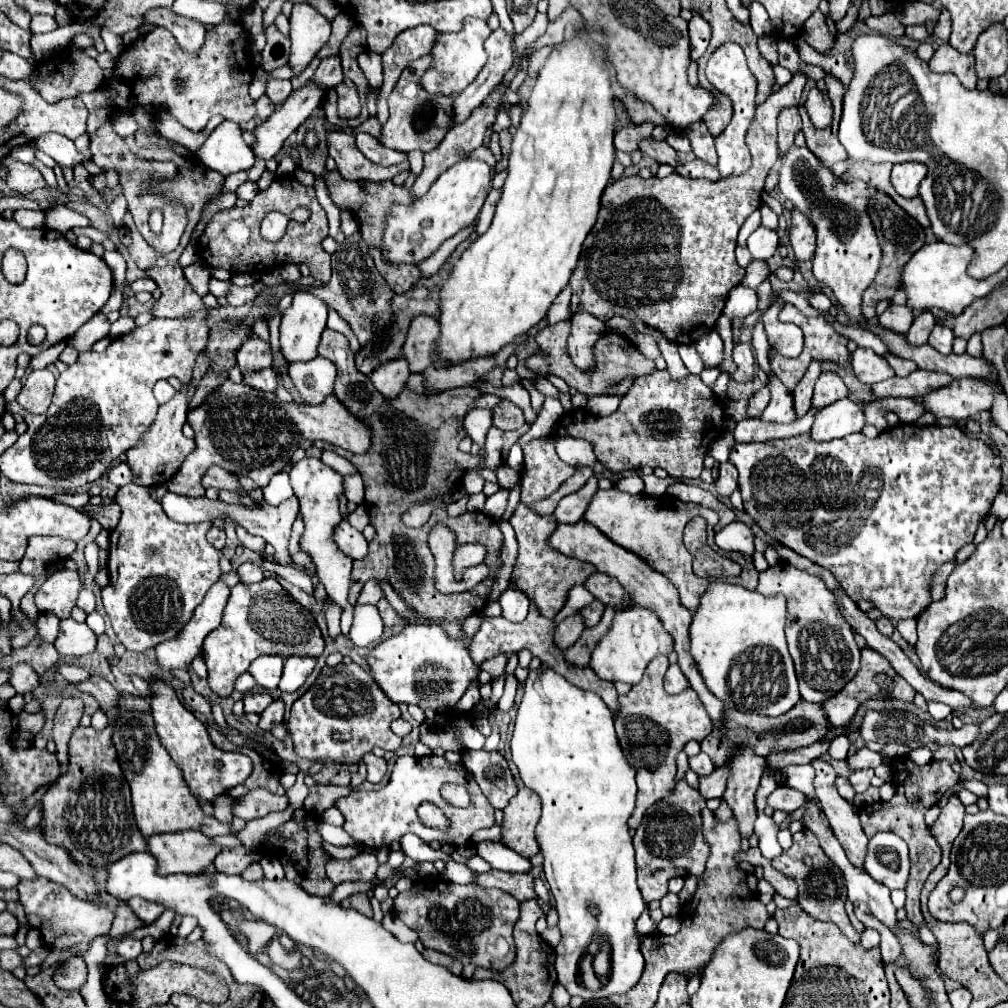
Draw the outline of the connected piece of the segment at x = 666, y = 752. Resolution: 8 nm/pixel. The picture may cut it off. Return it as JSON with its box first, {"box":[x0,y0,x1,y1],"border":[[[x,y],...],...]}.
{"box":[615,656,713,828],"border":[[[657,656],[645,668],[645,674],[639,684],[631,688],[627,696],[619,696],[619,712],[615,714],[615,730],[619,744],[637,768],[637,806],[629,818],[629,828],[637,828],[647,812],[647,808],[665,796],[669,796],[675,788],[675,756],[683,750],[689,740],[703,740],[711,730],[713,722],[709,720],[705,706],[699,696],[689,688],[677,696],[671,696],[663,690],[663,676],[669,662],[667,656]]]}

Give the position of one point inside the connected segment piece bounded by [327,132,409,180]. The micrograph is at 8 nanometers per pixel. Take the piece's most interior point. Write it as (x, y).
(351, 164)

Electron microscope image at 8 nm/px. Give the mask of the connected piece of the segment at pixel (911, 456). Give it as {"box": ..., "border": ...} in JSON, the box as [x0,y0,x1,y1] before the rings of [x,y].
{"box":[729,424,1001,620],"border":[[[899,424],[895,428],[889,428],[881,432],[877,438],[867,438],[863,434],[851,434],[841,440],[831,442],[813,442],[809,434],[797,436],[791,440],[771,440],[769,444],[733,444],[729,462],[735,464],[739,470],[739,492],[745,504],[745,512],[755,520],[755,524],[767,532],[773,540],[781,542],[783,546],[791,548],[793,552],[809,558],[815,564],[825,566],[833,572],[845,594],[859,602],[859,600],[871,600],[877,610],[881,610],[883,616],[891,620],[903,620],[903,618],[917,618],[929,604],[929,582],[931,576],[937,572],[937,568],[945,562],[953,562],[955,554],[961,546],[973,542],[973,536],[977,532],[977,526],[981,520],[989,514],[991,504],[995,496],[1001,490],[1001,458],[999,454],[985,444],[983,440],[969,438],[963,434],[957,426],[943,428],[943,426],[915,426],[915,424]]]}

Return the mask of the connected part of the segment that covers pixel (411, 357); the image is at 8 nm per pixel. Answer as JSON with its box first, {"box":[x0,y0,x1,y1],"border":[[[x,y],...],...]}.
{"box":[403,316,439,372],"border":[[[415,316],[403,344],[403,356],[411,372],[423,372],[427,366],[437,366],[433,356],[433,342],[439,336],[439,324],[429,316]]]}

